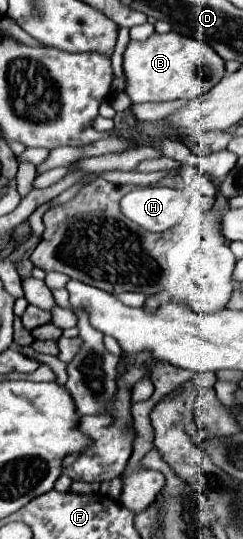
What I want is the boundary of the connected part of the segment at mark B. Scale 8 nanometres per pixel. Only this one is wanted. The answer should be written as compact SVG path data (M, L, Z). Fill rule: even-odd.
M153 33L147 41L129 41L123 55L123 71L127 77L125 93L133 103L195 99L217 85L225 75L225 61L203 41L177 33Z

